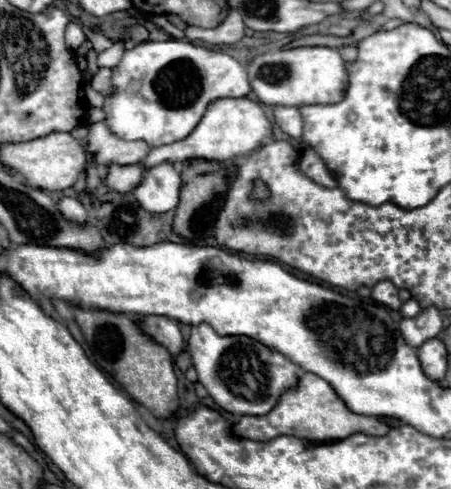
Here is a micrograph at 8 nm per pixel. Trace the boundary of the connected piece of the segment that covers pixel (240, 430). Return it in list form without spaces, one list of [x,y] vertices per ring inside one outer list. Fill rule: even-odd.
[[[305,372],[299,378],[299,388],[285,392],[279,398],[279,404],[267,416],[241,416],[239,422],[233,426],[233,432],[237,436],[245,436],[251,440],[271,440],[279,434],[291,434],[297,438],[305,438],[309,442],[329,442],[359,432],[369,436],[385,436],[389,432],[389,426],[379,418],[361,416],[347,410],[347,404],[335,394],[335,390],[331,390],[329,382]]]

